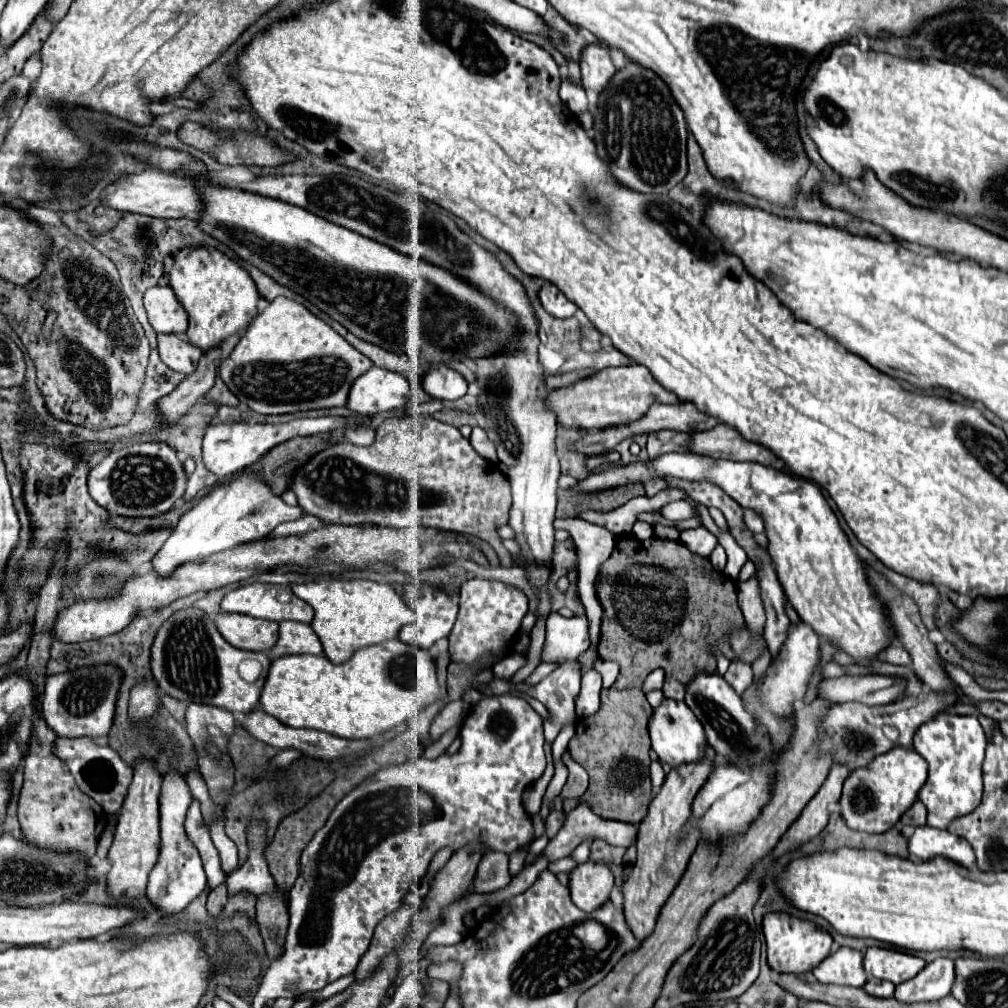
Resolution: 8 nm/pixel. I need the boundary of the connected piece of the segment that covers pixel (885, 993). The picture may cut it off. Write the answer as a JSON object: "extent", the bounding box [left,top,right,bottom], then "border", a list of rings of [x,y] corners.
{"extent":[863,979,895,997],"border":[[[869,979],[863,987],[865,991],[869,991],[869,995],[877,995],[877,997],[893,997],[895,985],[889,981],[881,981],[881,979]]]}

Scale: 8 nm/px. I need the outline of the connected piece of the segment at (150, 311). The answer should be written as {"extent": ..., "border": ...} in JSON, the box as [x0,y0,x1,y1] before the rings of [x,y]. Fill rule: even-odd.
{"extent":[145,287,187,335],"border":[[[153,287],[145,293],[145,309],[151,327],[157,333],[183,335],[187,331],[187,313],[179,305],[171,287]]]}

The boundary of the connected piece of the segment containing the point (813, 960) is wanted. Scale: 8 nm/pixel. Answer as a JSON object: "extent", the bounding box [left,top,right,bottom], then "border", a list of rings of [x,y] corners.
{"extent":[763,913,833,975],"border":[[[769,913],[763,919],[763,933],[767,941],[767,957],[769,957],[769,967],[777,973],[793,973],[801,975],[817,967],[823,959],[829,957],[833,937],[819,929],[811,921],[801,921],[797,917],[789,917],[785,913]]]}

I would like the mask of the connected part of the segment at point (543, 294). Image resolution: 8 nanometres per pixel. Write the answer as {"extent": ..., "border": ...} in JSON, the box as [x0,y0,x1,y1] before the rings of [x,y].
{"extent":[539,283,577,317],"border":[[[545,283],[539,291],[539,299],[541,305],[547,313],[551,313],[553,317],[573,317],[573,313],[577,311],[577,305],[573,301],[569,301],[555,285]]]}

